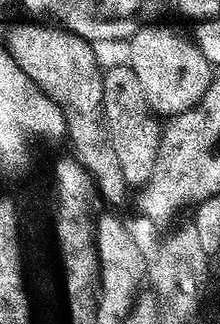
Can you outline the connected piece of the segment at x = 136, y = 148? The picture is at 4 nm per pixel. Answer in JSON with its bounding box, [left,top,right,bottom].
[104,63,162,186]

